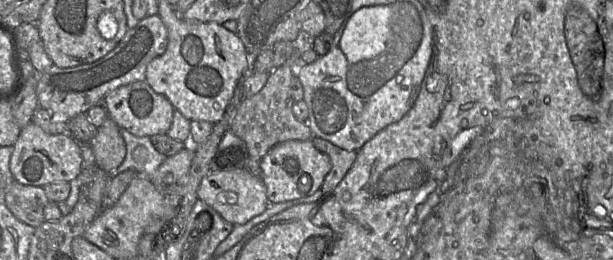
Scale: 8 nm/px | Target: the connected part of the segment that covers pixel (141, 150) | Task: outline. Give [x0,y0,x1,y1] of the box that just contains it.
[107,128,166,178]

